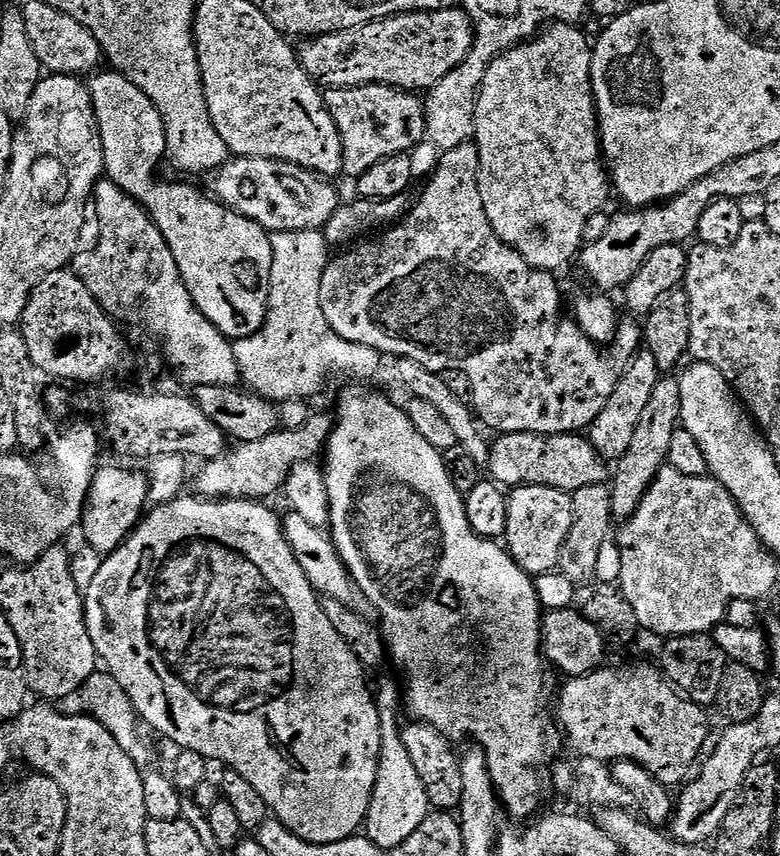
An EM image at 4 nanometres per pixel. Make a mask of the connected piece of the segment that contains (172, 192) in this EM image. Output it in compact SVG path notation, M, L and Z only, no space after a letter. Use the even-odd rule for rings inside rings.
M163 186L159 192L148 192L148 204L144 209L170 246L178 266L179 281L185 286L185 293L191 297L203 316L233 342L252 336L252 330L260 324L266 292L258 288L264 288L266 284L270 258L270 248L266 242L268 232L252 219L236 222L238 212L213 197L205 196L200 197L198 193L183 190L180 186ZM236 240L240 244L236 244ZM220 288L236 288L236 300L238 296L246 296L244 300L248 300L252 306L248 314L248 318L252 318L250 324L242 320L244 314L238 314L236 332L228 332L228 316L237 311L236 308L232 308L232 304L228 304L228 308L224 308L224 304L216 304L216 296L224 300L224 292L220 292Z

